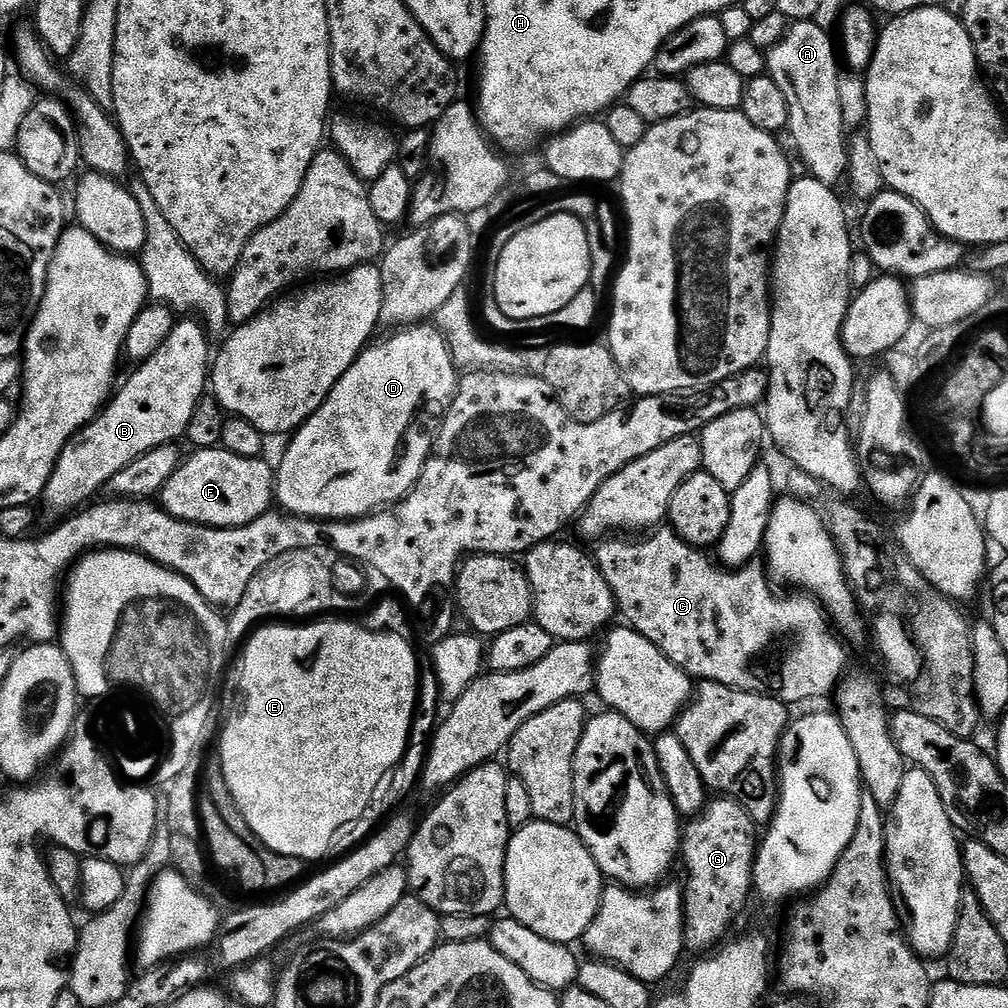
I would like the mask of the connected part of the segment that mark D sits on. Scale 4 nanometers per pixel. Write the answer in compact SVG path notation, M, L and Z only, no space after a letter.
M412 322L407 326L400 326L395 329L393 336L388 336L385 340L377 339L369 343L361 352L360 357L349 366L341 378L330 390L330 394L318 406L318 410L310 419L305 420L295 432L291 433L288 449L284 452L284 457L274 468L276 477L276 490L274 500L285 513L291 516L305 516L308 520L318 520L321 522L331 522L334 520L359 520L361 516L369 515L385 506L391 506L398 500L403 500L413 488L416 487L418 478L422 474L424 464L427 462L432 452L432 441L436 434L436 429L441 420L448 412L448 407L452 405L452 400L458 391L458 365L452 361L452 355L448 349L448 344L444 340L444 335L440 333L439 327L432 322Z

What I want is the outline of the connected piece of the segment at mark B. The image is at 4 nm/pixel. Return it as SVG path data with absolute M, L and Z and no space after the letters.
M199 319L184 320L173 323L168 337L162 346L148 360L139 365L140 368L109 399L106 407L92 423L81 428L62 450L56 460L54 470L46 482L42 493L44 512L48 516L64 518L75 513L85 502L91 501L92 494L102 485L107 485L118 470L125 468L134 458L146 454L163 444L179 441L185 435L191 416L200 404L210 380L210 352L208 356L209 333Z

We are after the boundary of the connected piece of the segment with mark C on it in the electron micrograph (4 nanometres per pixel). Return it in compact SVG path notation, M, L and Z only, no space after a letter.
M656 526L651 530L645 531L637 540L631 540L628 534L608 534L599 541L600 544L594 551L594 559L596 565L600 567L602 578L606 578L606 582L610 586L610 590L616 599L616 607L619 615L625 616L627 623L635 628L637 632L641 632L646 638L650 638L650 642L654 642L654 646L658 646L658 650L662 650L662 654L666 654L666 658L670 658L670 662L674 662L683 672L687 672L689 676L697 681L713 680L719 684L725 684L731 688L743 688L745 692L763 692L771 694L784 701L789 706L800 704L803 700L816 700L819 696L824 696L833 691L839 685L842 675L845 673L844 667L848 664L848 652L844 649L845 641L834 631L833 625L830 623L829 617L826 615L824 605L811 594L796 594L800 596L776 596L776 592L771 588L770 577L763 567L760 568L756 562L749 562L743 567L733 567L729 570L727 567L721 566L715 559L712 560L701 550L695 543L689 542L684 537L679 536L677 532L670 526Z

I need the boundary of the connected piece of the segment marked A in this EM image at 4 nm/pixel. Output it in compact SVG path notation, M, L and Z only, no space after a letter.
M796 18L788 24L783 36L767 49L766 72L778 82L786 94L787 131L804 159L813 180L836 186L848 171L848 146L842 104L838 98L838 82L842 71L836 65L836 48L825 29L812 18Z

